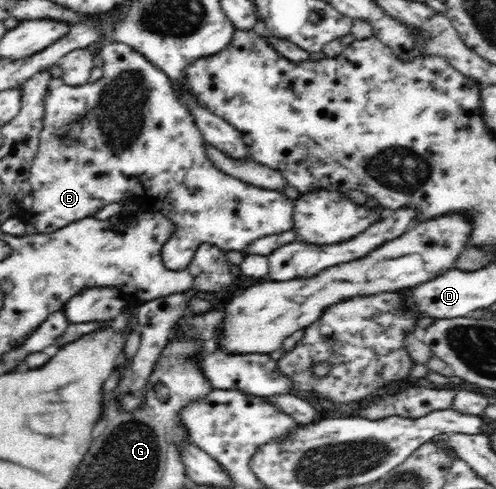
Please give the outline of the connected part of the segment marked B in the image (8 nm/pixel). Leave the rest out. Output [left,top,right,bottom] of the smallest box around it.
[25,43,294,270]

